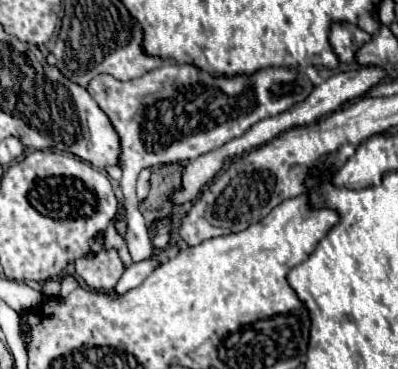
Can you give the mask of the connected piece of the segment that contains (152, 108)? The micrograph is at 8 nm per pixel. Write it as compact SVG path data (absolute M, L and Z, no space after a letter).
M171 62L129 82L119 82L109 74L95 76L87 92L109 116L121 144L121 190L127 198L127 246L131 258L139 262L153 254L147 222L137 208L135 196L135 182L141 168L195 160L197 156L217 150L229 140L243 136L253 124L291 110L295 104L303 102L313 88L305 68L299 66L263 68L255 74L215 76L193 64Z

